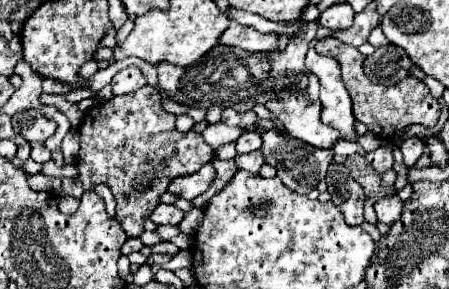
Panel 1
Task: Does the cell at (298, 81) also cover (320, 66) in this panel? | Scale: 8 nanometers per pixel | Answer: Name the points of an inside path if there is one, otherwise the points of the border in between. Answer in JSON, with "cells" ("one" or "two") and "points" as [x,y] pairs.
{"cells":"two","points":[[309,49],[305,58],[305,64],[309,73],[316,75],[320,82],[319,98],[322,123],[328,124],[340,133],[343,133],[345,139]]}

